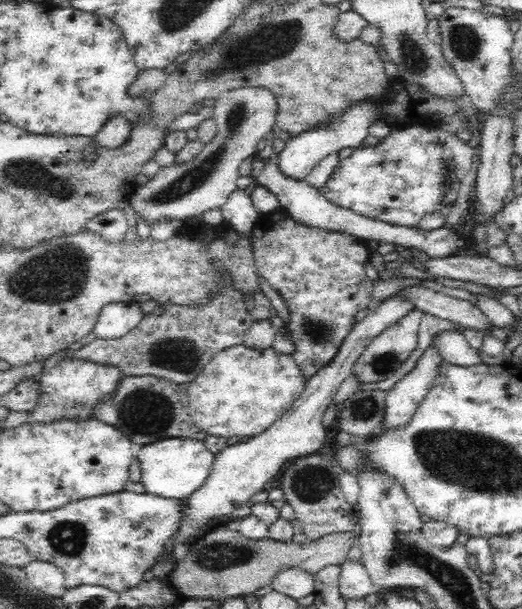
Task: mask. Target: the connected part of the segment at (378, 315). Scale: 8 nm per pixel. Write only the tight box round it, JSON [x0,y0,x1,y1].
[170,298,414,559]

